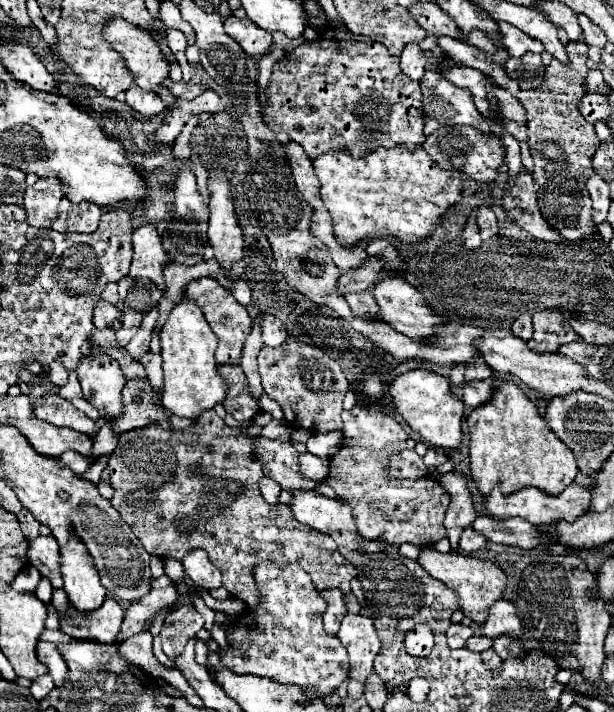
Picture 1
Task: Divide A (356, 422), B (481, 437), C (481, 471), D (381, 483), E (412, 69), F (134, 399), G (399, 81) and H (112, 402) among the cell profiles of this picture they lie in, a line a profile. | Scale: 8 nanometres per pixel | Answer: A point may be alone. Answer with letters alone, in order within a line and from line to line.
A D
B C
E
F
G
H

